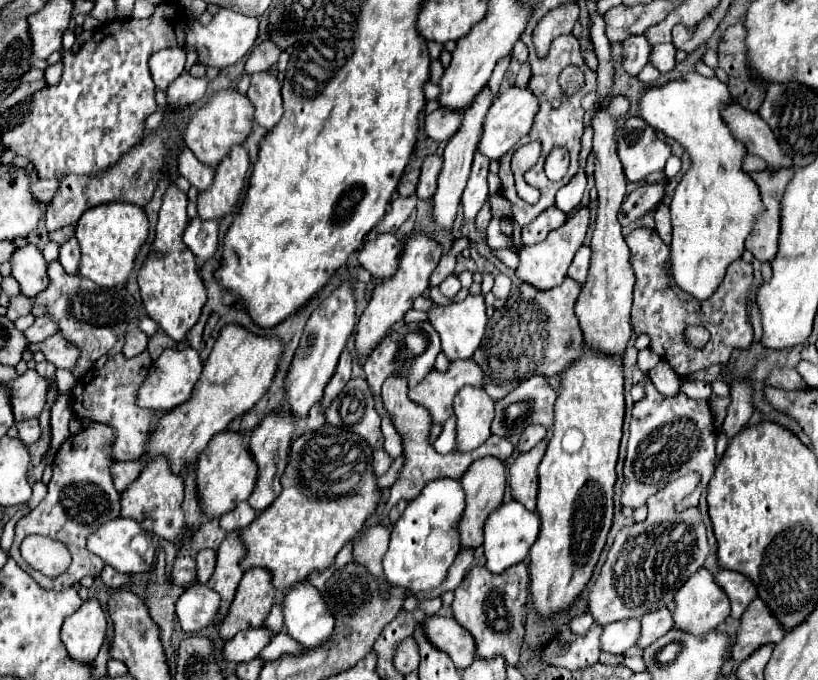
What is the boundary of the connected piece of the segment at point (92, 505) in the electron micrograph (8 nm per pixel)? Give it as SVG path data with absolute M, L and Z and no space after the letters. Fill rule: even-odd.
M93 422L91 426L87 426L85 430L81 430L77 436L71 436L69 440L65 440L53 460L53 478L47 484L49 492L43 498L43 502L31 510L27 516L23 516L17 526L15 526L15 540L11 546L9 556L27 572L31 574L39 586L43 586L45 590L65 590L69 586L75 586L83 576L99 576L103 562L91 554L85 548L87 542L87 534L91 534L91 530L97 530L103 522L117 518L119 516L119 492L115 490L113 482L111 482L111 426L103 426ZM29 534L41 534L41 536L49 536L55 540L61 540L63 544L67 544L69 552L71 552L71 566L65 574L57 576L57 578L49 578L43 576L39 572L35 572L31 566L25 566L25 560L19 554L19 546L23 542L25 536Z

